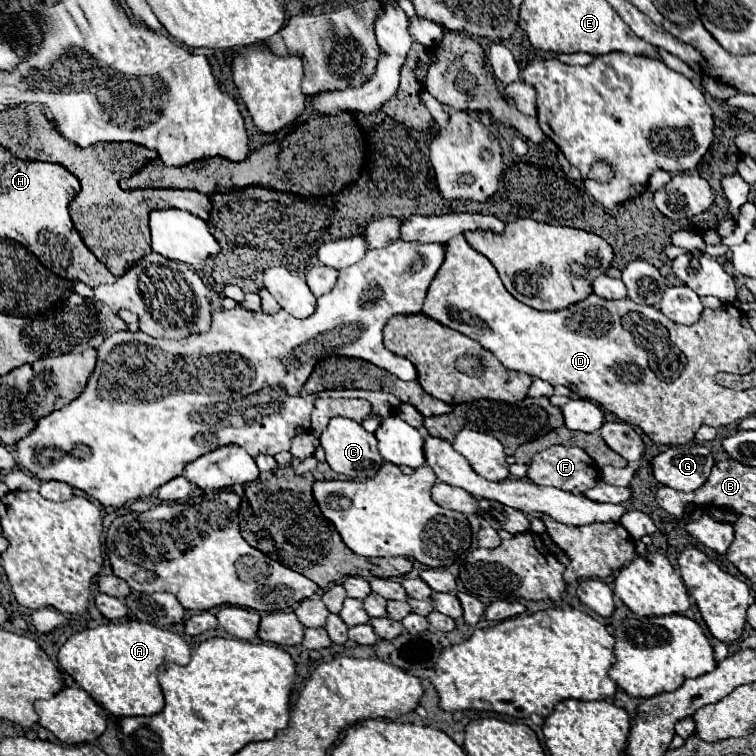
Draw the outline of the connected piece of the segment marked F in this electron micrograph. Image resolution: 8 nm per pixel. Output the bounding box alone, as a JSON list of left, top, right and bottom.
[528,446,598,494]

